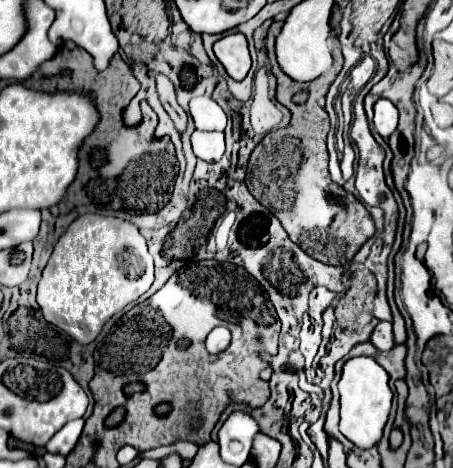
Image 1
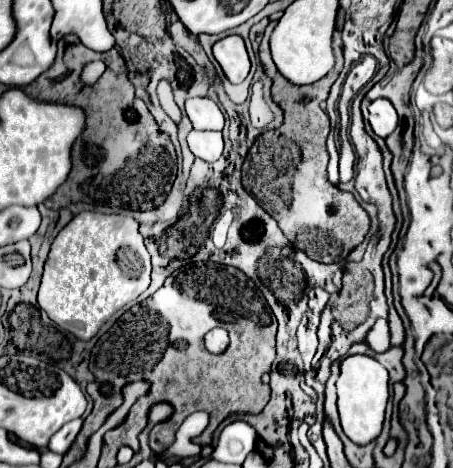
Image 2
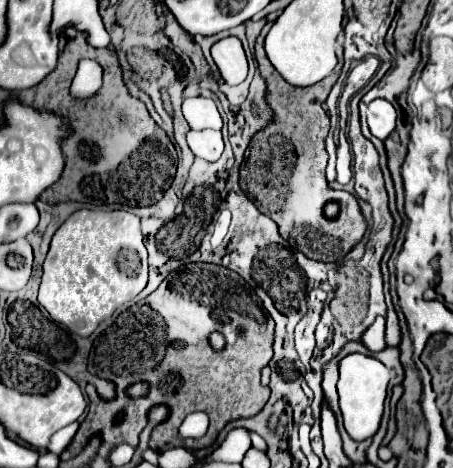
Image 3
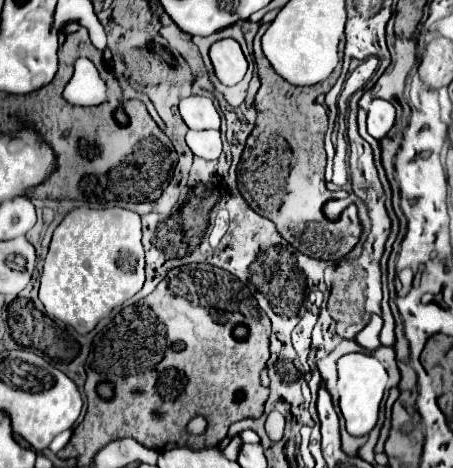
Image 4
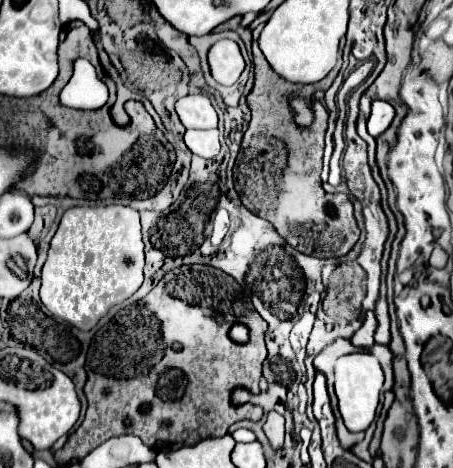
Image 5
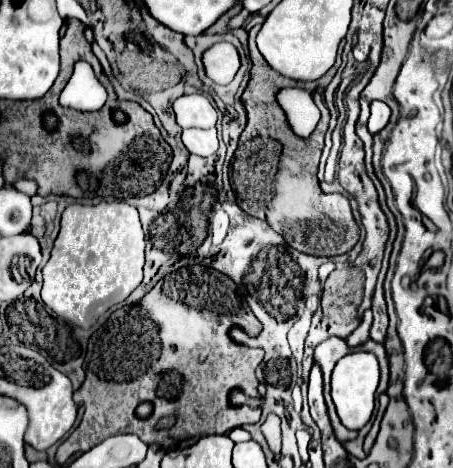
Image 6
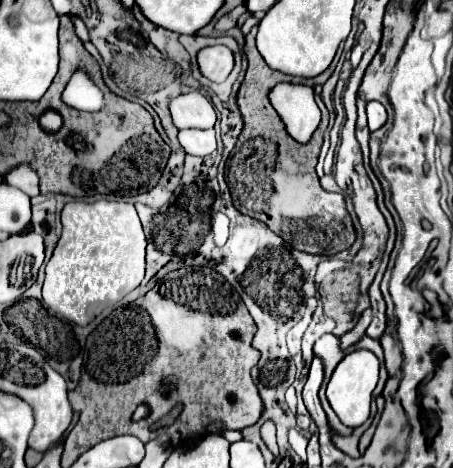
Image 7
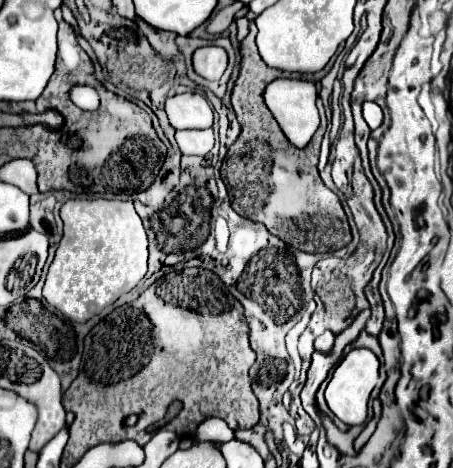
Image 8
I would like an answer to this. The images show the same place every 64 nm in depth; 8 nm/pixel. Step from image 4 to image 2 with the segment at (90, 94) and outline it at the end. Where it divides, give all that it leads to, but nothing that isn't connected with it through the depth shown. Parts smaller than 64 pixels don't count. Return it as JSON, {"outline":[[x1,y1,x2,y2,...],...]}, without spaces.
{"outline":[[90,62,90,64,86,64,84,70,82,70,82,74,80,74,80,82,88,84,88,86,94,86,96,80,102,76,104,68,106,66,102,62]]}

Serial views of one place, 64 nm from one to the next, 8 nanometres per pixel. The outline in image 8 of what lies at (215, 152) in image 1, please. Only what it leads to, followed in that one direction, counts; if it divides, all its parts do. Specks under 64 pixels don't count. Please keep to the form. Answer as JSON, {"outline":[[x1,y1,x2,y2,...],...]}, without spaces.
{"outline":[[178,130,176,142,182,154,196,154,206,156,214,146,214,132,208,130]]}

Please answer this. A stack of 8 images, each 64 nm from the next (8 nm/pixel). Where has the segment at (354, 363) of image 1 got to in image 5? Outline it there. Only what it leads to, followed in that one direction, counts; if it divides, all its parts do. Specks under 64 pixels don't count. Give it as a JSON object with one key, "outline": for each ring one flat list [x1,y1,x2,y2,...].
{"outline":[[354,352,336,360,334,390,338,398,338,410,350,432,364,432,372,424,376,416,376,406,380,402,382,384,384,384,384,374,380,362,370,352]]}

